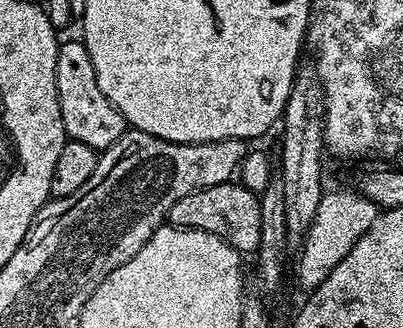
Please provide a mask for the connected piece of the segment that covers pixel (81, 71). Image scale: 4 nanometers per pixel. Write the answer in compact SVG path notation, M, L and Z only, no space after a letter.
M64 39L57 50L57 98L61 106L61 122L68 137L77 142L85 142L85 146L102 150L113 146L122 138L125 121L101 94L101 86L97 86L97 74L93 70L93 58L89 58L89 50L82 39Z

